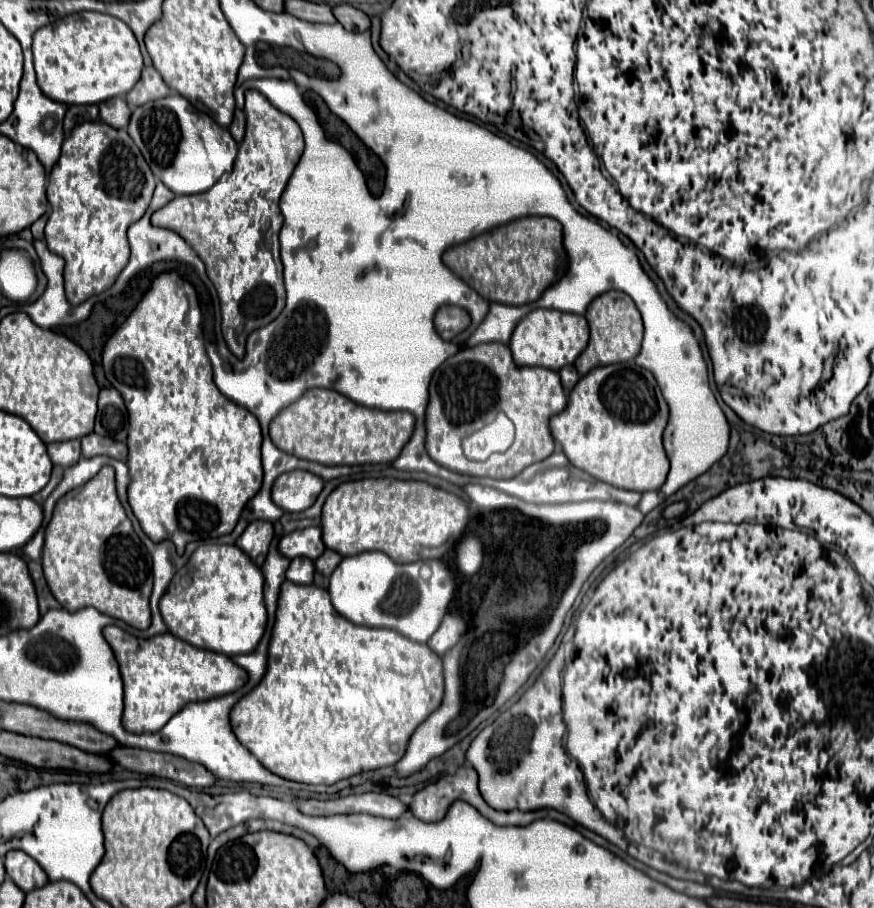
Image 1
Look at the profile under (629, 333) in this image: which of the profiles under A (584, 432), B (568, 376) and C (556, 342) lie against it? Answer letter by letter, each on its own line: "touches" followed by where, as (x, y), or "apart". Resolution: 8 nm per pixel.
A: touches (606, 364)
B: touches (576, 369)
C: touches (588, 340)

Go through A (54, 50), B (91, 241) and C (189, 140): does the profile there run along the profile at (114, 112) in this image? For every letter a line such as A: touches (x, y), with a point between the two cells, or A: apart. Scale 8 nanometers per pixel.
A: touches (111, 98)
B: touches (111, 126)
C: touches (130, 118)

